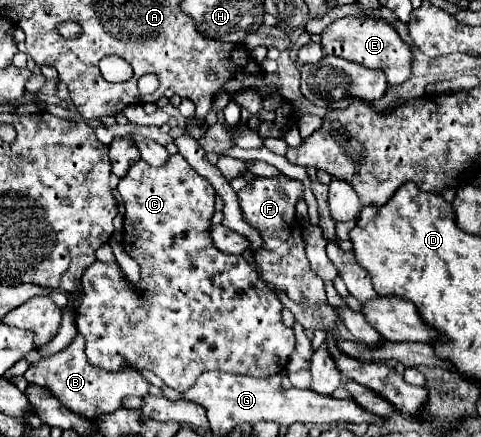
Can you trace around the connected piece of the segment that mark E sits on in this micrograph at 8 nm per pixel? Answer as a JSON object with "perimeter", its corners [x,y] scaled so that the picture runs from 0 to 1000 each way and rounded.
{"perimeter":[[[709,39],[667,71],[667,103],[676,121],[692,121],[721,140],[767,158],[792,158],[813,195],[834,195],[854,176],[854,108],[838,98],[830,76],[800,48],[775,39]]]}

